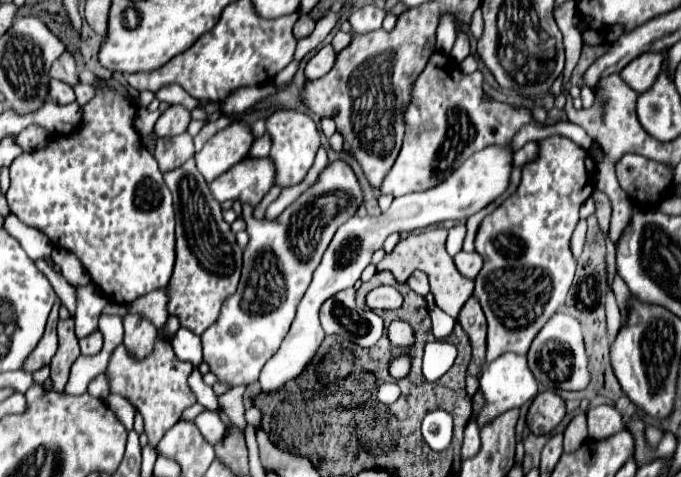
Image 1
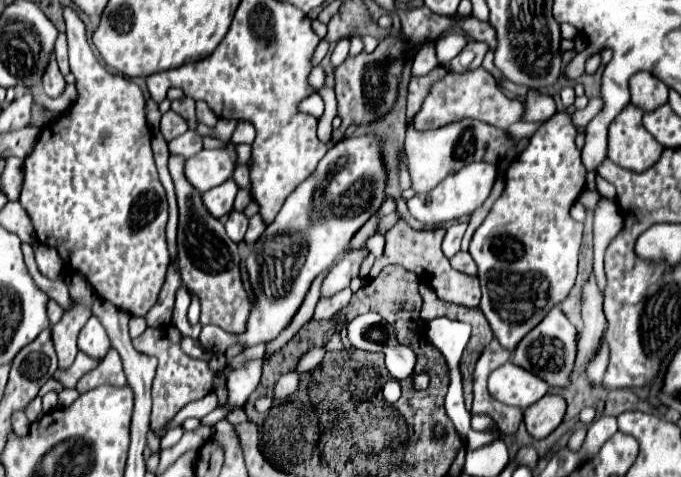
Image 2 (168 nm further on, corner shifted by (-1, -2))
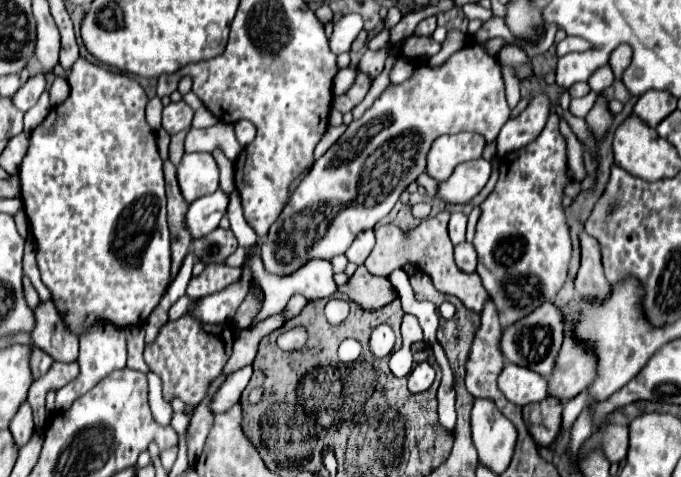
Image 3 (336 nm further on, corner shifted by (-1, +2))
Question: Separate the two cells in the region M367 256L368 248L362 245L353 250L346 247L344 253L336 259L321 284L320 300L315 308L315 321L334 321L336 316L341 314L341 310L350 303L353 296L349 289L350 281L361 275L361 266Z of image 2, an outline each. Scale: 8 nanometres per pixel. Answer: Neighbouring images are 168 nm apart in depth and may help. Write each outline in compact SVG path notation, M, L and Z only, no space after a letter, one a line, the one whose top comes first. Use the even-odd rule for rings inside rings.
M365 245L353 250L346 247L344 253L328 269L328 276L321 284L320 299L332 299L332 296L341 290L349 289L350 281L361 275L361 266L366 261L367 256L369 256L369 251Z
M345 289L332 296L332 299L320 299L315 308L314 320L334 321L336 316L341 314L341 310L350 303L352 296L351 290Z

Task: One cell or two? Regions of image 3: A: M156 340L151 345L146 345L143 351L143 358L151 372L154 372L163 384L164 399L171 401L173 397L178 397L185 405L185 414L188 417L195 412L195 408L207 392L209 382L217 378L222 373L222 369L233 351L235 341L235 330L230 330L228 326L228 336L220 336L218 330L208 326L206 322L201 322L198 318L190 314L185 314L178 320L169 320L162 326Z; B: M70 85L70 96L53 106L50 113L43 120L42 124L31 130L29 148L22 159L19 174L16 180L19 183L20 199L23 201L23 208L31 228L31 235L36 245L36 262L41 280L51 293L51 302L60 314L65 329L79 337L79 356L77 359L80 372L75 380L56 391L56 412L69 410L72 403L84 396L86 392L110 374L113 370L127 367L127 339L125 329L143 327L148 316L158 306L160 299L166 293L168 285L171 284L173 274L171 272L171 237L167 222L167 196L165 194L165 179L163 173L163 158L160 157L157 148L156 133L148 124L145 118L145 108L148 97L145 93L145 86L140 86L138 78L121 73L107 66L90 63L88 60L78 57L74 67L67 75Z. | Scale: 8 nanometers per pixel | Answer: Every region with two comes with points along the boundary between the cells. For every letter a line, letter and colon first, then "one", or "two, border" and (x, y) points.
A: one
B: two, border (124, 329), (112, 323), (99, 322), (79, 337)

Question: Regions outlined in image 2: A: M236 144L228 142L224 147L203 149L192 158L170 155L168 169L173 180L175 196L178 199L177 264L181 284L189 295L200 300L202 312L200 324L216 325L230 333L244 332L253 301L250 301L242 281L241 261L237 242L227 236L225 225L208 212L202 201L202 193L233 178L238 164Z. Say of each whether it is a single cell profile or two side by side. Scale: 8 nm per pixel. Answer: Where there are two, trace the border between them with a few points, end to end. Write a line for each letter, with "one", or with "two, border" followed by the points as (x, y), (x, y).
A: two, border (186, 159), (184, 163), (185, 177), (201, 193)

